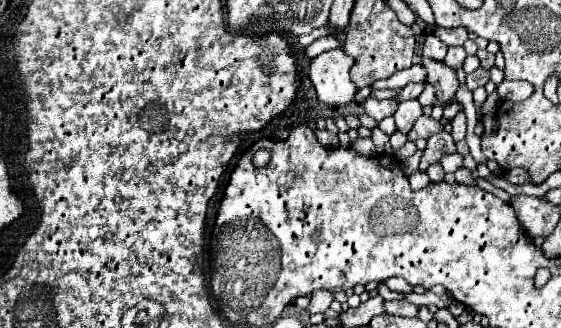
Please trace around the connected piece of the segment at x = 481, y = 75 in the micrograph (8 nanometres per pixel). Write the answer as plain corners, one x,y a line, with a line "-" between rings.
477,68
475,72
467,74
467,78
465,78
465,86
467,86
469,90
475,90
477,86
483,86
487,80
489,80
489,72
487,72
485,68

